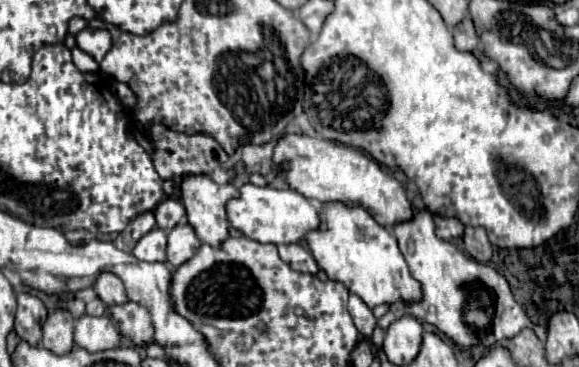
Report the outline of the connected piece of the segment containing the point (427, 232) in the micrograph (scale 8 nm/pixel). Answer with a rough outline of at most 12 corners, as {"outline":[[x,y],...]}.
{"outline":[[412,206],[394,236],[422,288],[398,300],[464,348],[530,324],[508,282]]}

